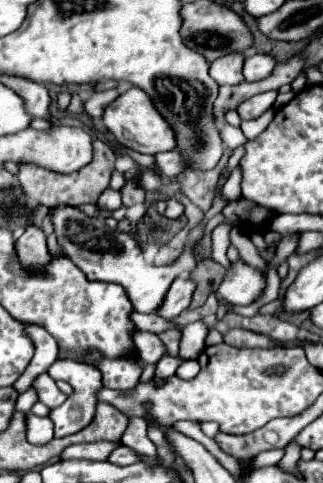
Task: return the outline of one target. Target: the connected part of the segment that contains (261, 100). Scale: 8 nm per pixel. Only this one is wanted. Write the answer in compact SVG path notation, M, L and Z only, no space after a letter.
M276 90L256 94L256 96L248 98L248 100L244 100L244 102L236 108L236 112L240 114L242 120L254 120L254 118L258 118L260 114L264 114L268 108L272 108L276 96L278 96Z

